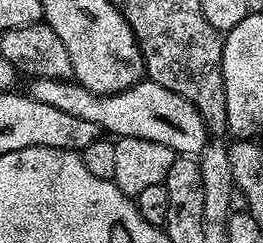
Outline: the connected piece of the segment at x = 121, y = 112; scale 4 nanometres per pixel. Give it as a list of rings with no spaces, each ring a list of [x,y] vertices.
[[[33,78],[28,84],[27,94],[35,98],[35,102],[47,102],[47,106],[55,106],[75,118],[95,122],[102,133],[113,138],[147,138],[151,142],[160,142],[162,146],[171,146],[173,152],[185,158],[196,157],[211,140],[203,114],[199,114],[183,94],[175,94],[175,90],[167,90],[167,86],[159,86],[148,78],[141,79],[127,90],[106,96],[96,96],[74,79]]]

